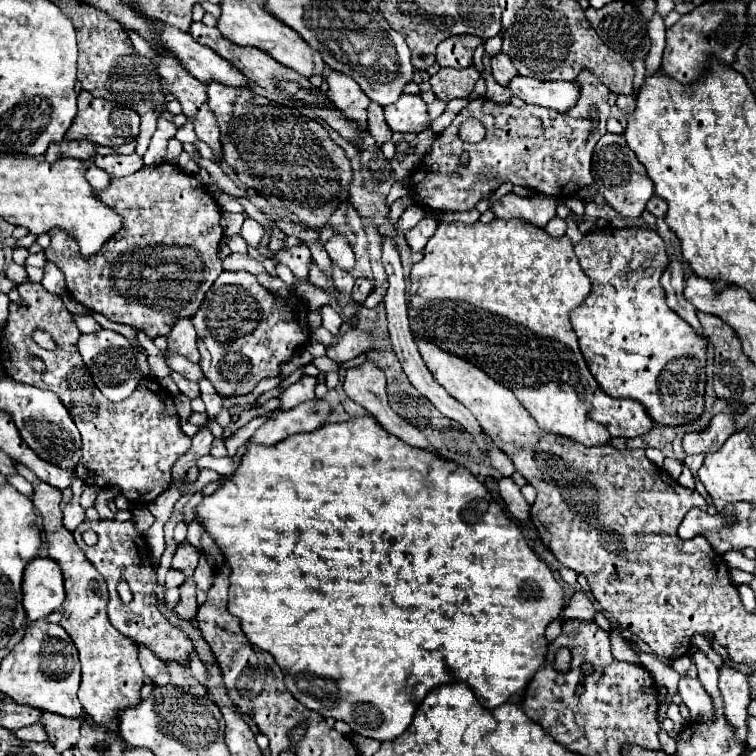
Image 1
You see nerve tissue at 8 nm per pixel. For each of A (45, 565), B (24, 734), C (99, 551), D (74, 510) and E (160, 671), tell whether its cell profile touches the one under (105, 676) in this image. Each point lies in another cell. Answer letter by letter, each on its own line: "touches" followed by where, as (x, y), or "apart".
A: touches (63, 579)
B: apart
C: touches (106, 587)
D: touches (63, 523)
E: touches (139, 662)

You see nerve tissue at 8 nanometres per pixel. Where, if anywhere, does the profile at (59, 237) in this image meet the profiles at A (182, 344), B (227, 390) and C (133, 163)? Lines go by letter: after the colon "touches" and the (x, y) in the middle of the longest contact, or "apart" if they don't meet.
A: touches (175, 322)
B: touches (207, 291)
C: touches (128, 174)

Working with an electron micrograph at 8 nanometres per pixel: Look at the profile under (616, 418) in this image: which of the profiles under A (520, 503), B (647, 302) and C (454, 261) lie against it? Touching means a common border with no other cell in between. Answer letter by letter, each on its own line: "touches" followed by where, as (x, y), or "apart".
A: apart
B: touches (630, 399)
C: touches (593, 419)

